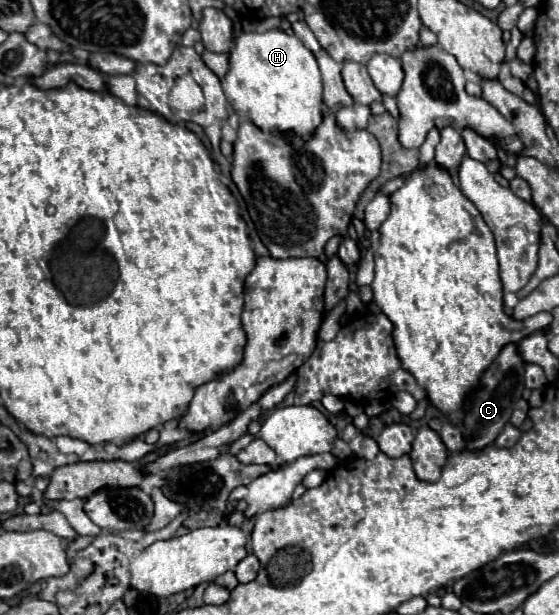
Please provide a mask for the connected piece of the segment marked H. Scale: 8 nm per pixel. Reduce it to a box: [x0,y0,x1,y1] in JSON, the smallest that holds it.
[221,28,321,138]

